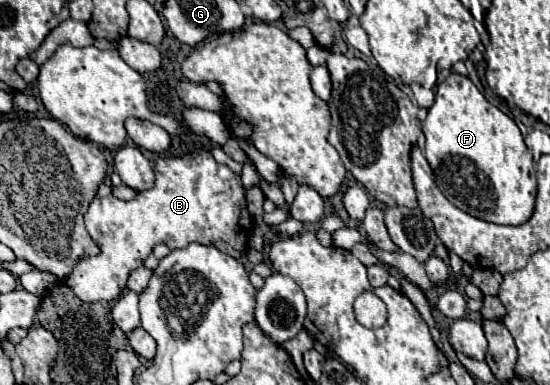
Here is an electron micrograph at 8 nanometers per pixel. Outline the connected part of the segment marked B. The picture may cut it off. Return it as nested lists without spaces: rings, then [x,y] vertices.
[[[203,148],[186,157],[160,155],[152,189],[136,193],[132,201],[122,201],[114,195],[104,199],[94,197],[84,221],[90,237],[100,247],[100,255],[78,261],[68,275],[66,285],[88,303],[116,299],[122,293],[128,275],[144,263],[158,243],[180,249],[198,241],[240,259],[248,249],[248,235],[252,229],[252,217],[244,207],[240,177]]]

